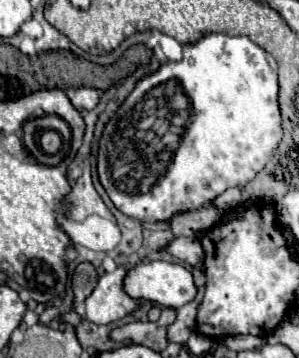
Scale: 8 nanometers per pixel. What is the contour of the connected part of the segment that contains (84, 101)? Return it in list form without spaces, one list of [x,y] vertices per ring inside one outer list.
[[[88,87],[72,89],[70,91],[70,101],[78,111],[92,111],[100,101],[100,91],[98,89],[88,89]]]

